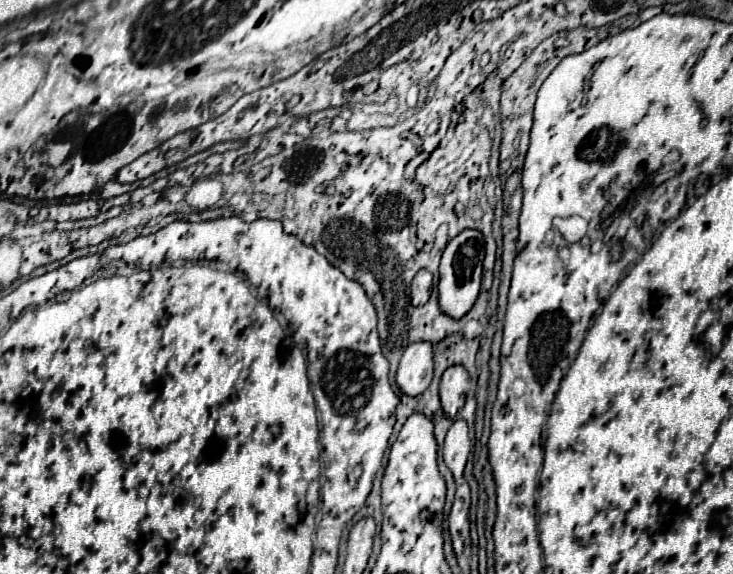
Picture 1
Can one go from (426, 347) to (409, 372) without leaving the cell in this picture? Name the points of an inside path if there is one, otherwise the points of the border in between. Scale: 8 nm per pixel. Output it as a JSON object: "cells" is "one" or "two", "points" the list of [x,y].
{"cells":"one","points":[[420,360]]}

